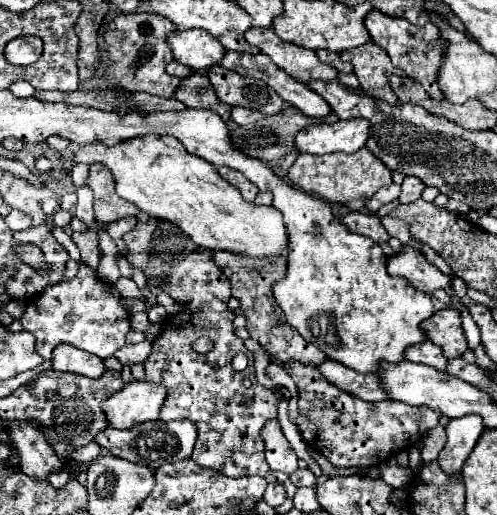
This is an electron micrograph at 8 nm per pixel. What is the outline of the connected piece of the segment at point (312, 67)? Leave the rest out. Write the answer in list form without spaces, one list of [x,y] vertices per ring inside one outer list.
[[[250,28],[246,32],[246,40],[252,46],[258,46],[260,52],[266,54],[280,70],[284,70],[288,76],[302,84],[308,84],[312,80],[338,80],[338,70],[320,62],[316,52],[282,42],[272,28]]]

